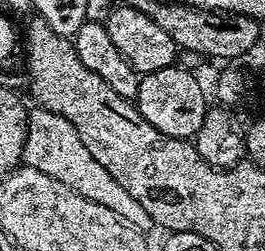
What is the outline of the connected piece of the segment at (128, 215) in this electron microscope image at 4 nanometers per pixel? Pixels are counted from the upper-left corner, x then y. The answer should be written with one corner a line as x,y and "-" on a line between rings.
34,108
29,111
26,119
26,139
24,140
24,152
22,162
25,165
44,172
44,176
52,176
52,180
60,180
68,188
72,188
80,196
88,200
96,200
96,204
104,204
104,208
112,208
116,216
120,216
130,226
143,232
151,229
152,223
148,212
104,168
100,168
99,162
92,157
92,152
84,148
84,140
64,120
64,116
56,116
56,112
48,112
41,108

